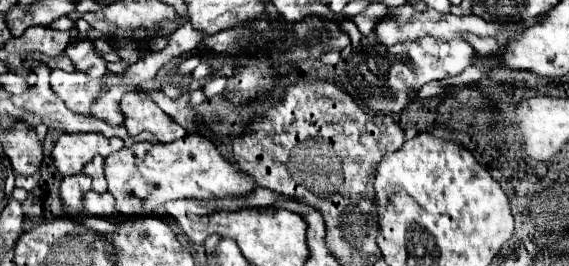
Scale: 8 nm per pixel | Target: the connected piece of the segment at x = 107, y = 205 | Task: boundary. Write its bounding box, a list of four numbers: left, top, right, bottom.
[84,190,130,220]

